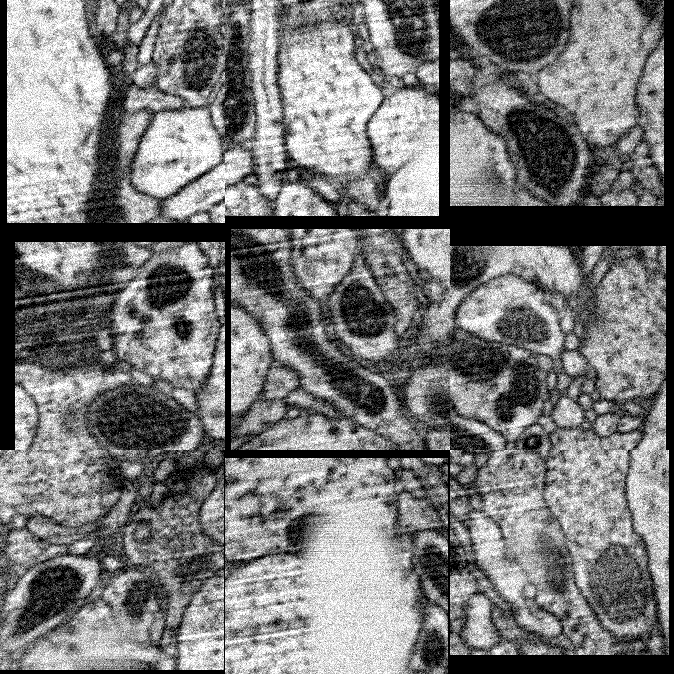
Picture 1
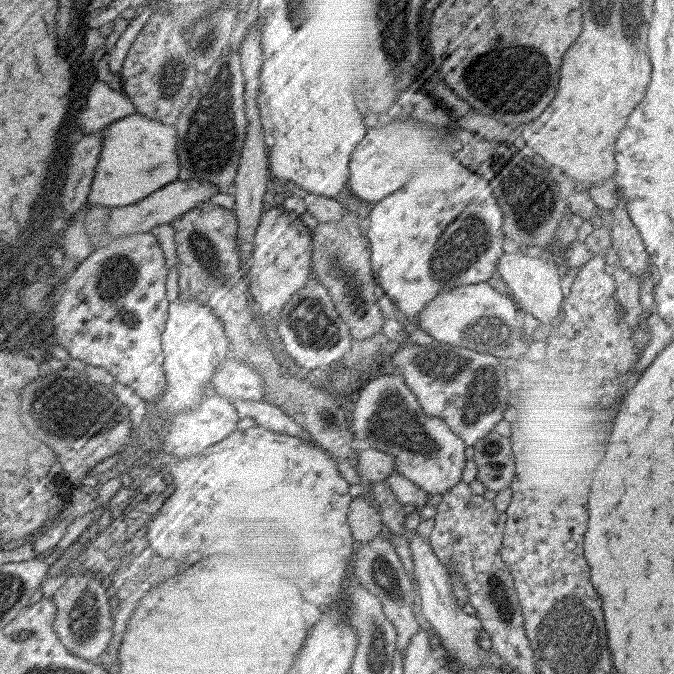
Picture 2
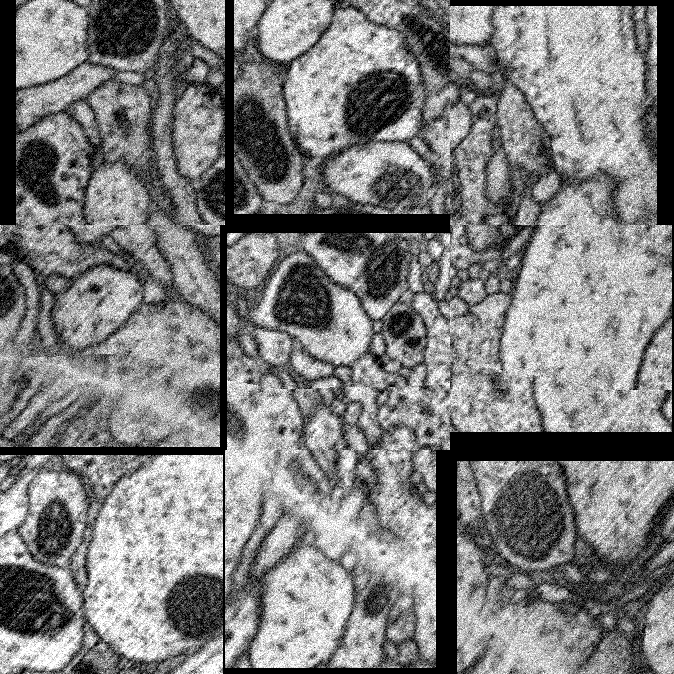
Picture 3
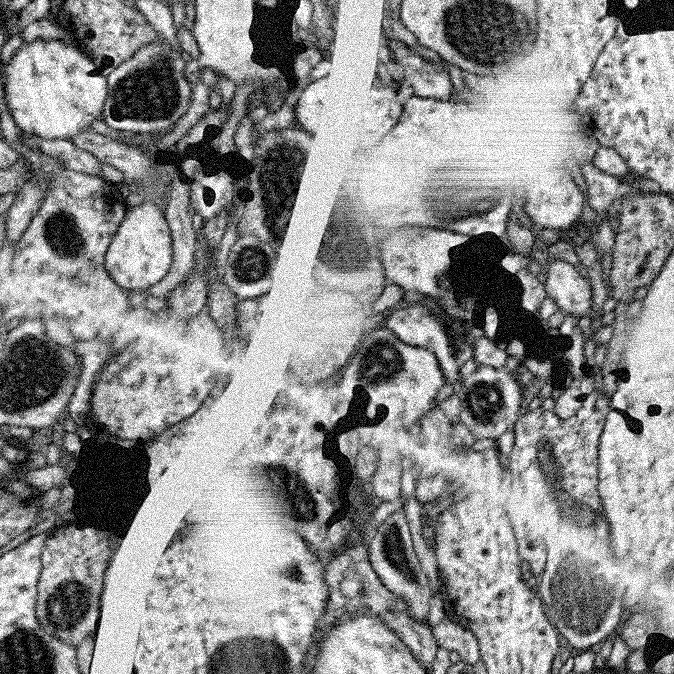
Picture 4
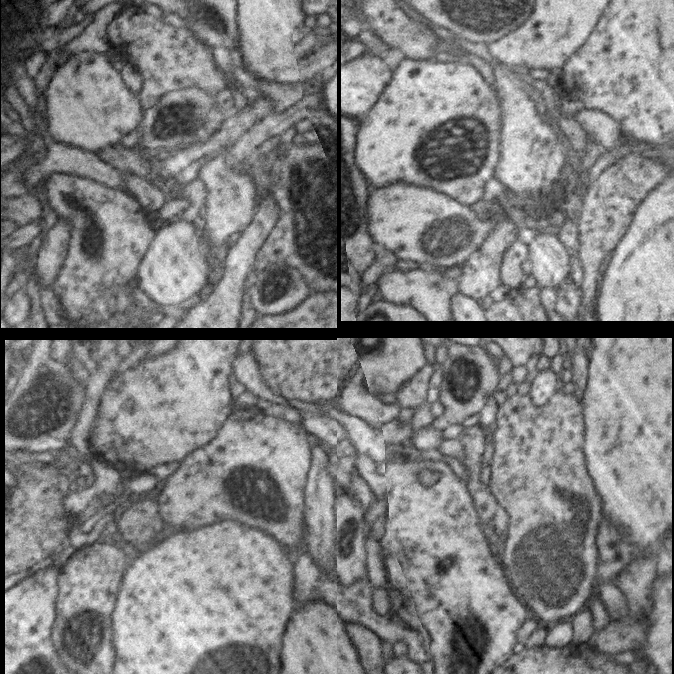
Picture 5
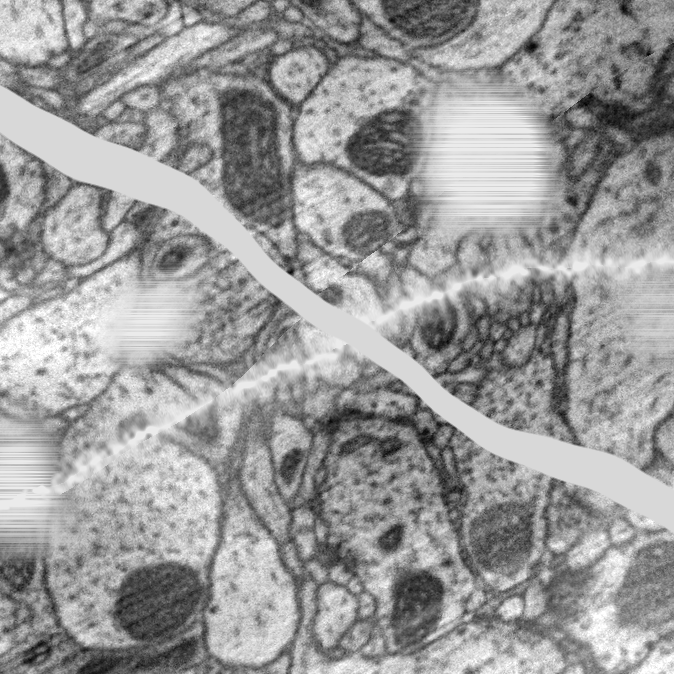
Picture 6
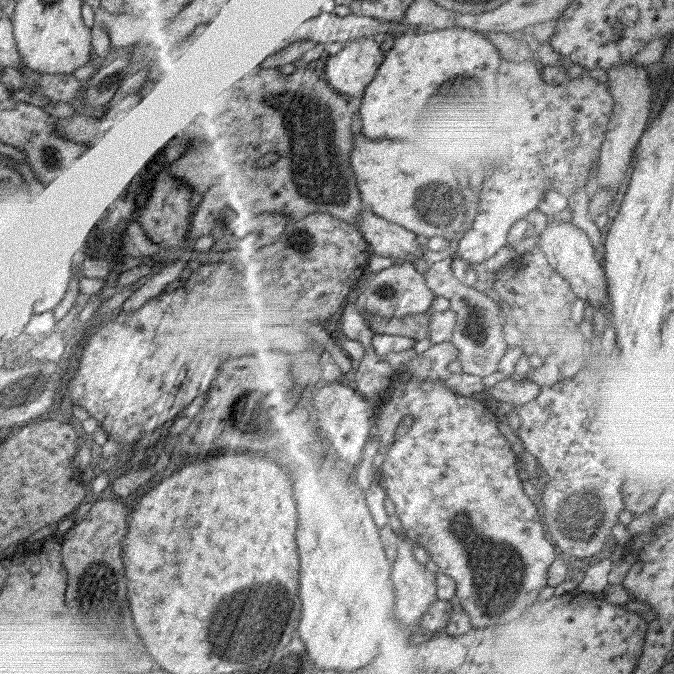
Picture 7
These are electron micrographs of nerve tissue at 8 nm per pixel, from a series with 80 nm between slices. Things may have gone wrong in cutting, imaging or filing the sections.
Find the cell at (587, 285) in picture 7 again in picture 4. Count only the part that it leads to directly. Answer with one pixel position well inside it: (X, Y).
(566, 288)

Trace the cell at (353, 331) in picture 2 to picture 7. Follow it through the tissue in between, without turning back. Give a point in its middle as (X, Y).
(258, 112)

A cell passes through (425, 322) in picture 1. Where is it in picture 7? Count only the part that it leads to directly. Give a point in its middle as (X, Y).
(434, 89)

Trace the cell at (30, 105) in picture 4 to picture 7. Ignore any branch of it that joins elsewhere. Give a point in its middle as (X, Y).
(48, 29)

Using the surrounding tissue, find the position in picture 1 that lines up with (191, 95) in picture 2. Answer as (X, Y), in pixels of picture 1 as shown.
(220, 81)

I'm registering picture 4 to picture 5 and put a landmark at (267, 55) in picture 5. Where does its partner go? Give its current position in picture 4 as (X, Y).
(229, 33)

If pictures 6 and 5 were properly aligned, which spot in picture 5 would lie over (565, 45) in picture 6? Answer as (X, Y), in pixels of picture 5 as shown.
(622, 43)

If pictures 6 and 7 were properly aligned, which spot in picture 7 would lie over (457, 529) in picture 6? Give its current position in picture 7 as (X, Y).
(534, 508)

